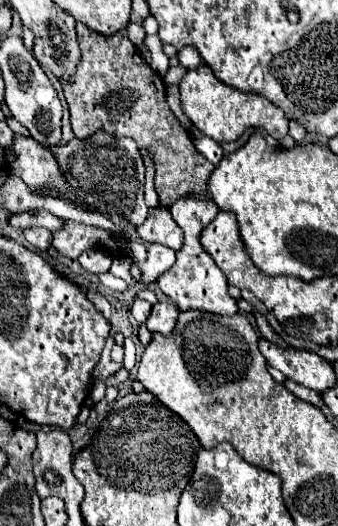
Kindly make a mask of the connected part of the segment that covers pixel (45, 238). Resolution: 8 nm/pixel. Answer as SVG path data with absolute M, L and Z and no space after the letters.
M29 228L29 230L23 230L23 232L25 232L25 238L27 238L27 242L31 246L35 246L41 252L49 250L51 240L53 240L53 236L51 236L49 230L45 230L45 228Z

